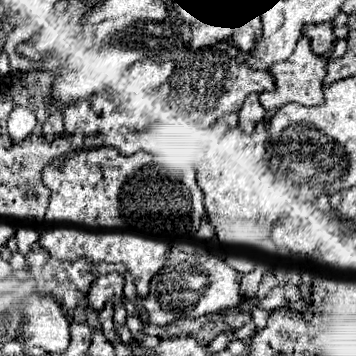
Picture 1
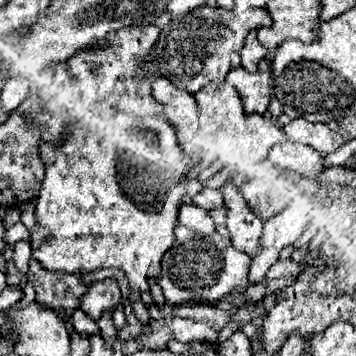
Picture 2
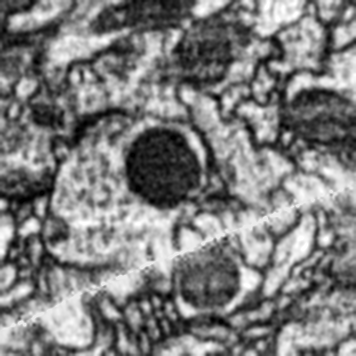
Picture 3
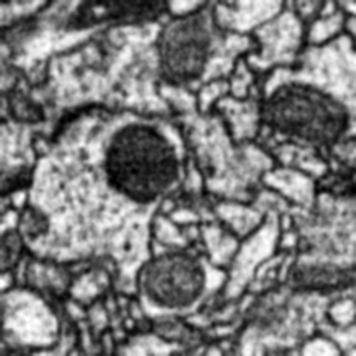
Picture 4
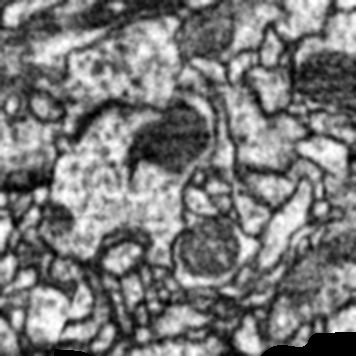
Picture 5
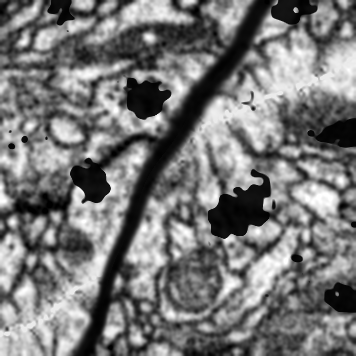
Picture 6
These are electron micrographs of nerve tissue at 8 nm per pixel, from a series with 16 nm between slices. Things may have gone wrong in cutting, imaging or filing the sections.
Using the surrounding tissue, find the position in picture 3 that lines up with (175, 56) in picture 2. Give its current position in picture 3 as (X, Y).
(199, 58)

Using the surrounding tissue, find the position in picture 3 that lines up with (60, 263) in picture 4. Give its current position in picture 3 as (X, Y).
(82, 271)

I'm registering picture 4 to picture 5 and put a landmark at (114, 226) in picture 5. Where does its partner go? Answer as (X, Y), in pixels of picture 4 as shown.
(81, 254)

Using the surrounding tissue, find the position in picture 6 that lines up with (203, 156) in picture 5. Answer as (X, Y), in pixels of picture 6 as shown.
(187, 188)

